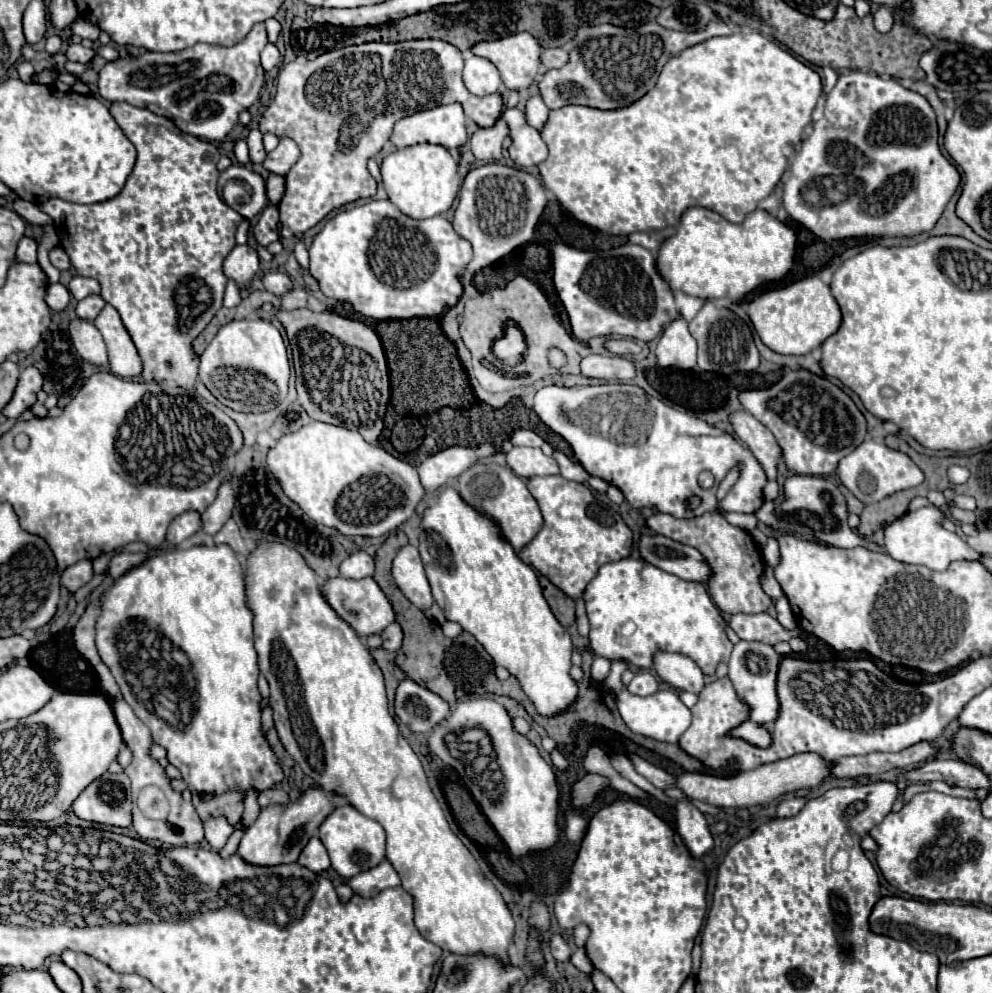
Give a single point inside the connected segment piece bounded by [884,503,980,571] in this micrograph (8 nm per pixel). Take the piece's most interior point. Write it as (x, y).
(918, 537)

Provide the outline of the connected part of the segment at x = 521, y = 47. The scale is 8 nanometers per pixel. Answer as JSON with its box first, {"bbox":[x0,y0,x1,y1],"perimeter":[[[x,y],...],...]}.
{"bbox":[472,33,542,91],"perimeter":[[[514,33],[504,39],[482,41],[472,47],[472,53],[492,61],[510,91],[522,91],[538,75],[542,47],[530,33]]]}

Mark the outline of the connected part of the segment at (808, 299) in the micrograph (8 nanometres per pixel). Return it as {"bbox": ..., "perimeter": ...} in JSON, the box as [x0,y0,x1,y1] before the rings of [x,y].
{"bbox":[748,275,842,355],"perimeter":[[[812,275],[792,285],[766,291],[750,303],[748,315],[766,347],[782,355],[806,355],[838,331],[842,323],[842,313],[830,293],[830,287],[823,283],[826,278]]]}

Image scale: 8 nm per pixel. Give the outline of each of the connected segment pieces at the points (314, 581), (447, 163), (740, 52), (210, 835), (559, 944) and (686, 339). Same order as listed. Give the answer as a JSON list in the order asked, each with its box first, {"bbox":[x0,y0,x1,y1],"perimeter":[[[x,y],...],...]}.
[{"bbox":[244,541,514,967],"perimeter":[[[258,541],[246,559],[244,585],[246,607],[254,615],[258,669],[270,685],[272,719],[284,749],[322,789],[346,799],[360,813],[384,827],[388,835],[386,857],[398,871],[402,887],[414,899],[414,925],[424,939],[444,951],[494,957],[500,965],[508,967],[508,951],[514,937],[512,913],[492,881],[486,879],[468,847],[450,829],[426,781],[422,763],[388,713],[382,671],[370,649],[362,643],[360,635],[330,609],[322,597],[316,571],[296,549],[276,541]]]},{"bbox":[380,143,460,219],"perimeter":[[[422,143],[422,145],[396,149],[394,153],[384,157],[380,165],[380,173],[382,173],[382,183],[388,193],[388,199],[404,215],[412,219],[428,219],[448,211],[460,189],[458,163],[440,145]]]},{"bbox":[538,31,822,235],"perimeter":[[[740,31],[728,37],[712,37],[704,43],[684,49],[682,55],[672,57],[664,65],[656,87],[630,107],[616,109],[616,111],[600,111],[592,107],[568,105],[568,107],[550,111],[548,123],[542,129],[542,139],[548,145],[550,155],[544,163],[538,165],[540,177],[542,177],[542,183],[556,195],[556,199],[566,211],[570,211],[578,221],[608,235],[630,235],[634,231],[656,231],[670,225],[674,227],[678,225],[682,213],[690,207],[706,207],[720,213],[724,219],[732,223],[742,223],[746,215],[752,213],[758,207],[758,203],[766,199],[774,191],[778,181],[782,179],[788,165],[788,157],[794,153],[794,147],[798,145],[798,141],[802,141],[804,127],[812,123],[812,111],[820,95],[822,95],[820,75],[812,67],[804,65],[794,55],[790,55],[786,49],[782,49],[772,37],[764,37],[756,31]]]},{"bbox":[202,817,236,851],"perimeter":[[[208,817],[202,825],[204,825],[204,837],[214,851],[220,851],[226,845],[228,837],[236,831],[236,827],[230,825],[226,817]]]},{"bbox":[550,935,572,961],"perimeter":[[[552,935],[552,939],[550,939],[550,951],[552,951],[556,961],[568,961],[570,955],[572,955],[572,949],[568,947],[568,943],[560,935]]]},{"bbox":[656,315,696,369],"perimeter":[[[678,315],[666,329],[656,345],[656,357],[662,367],[694,369],[696,367],[696,341],[688,331],[688,323]]]}]

